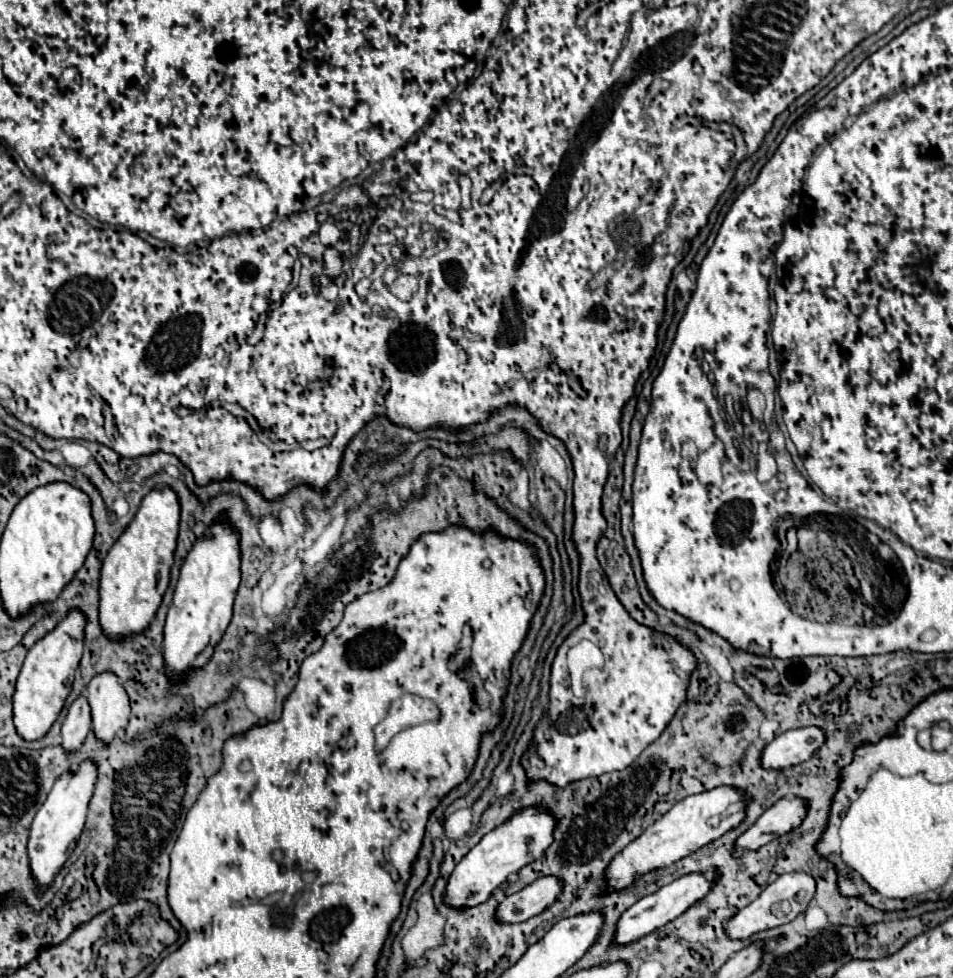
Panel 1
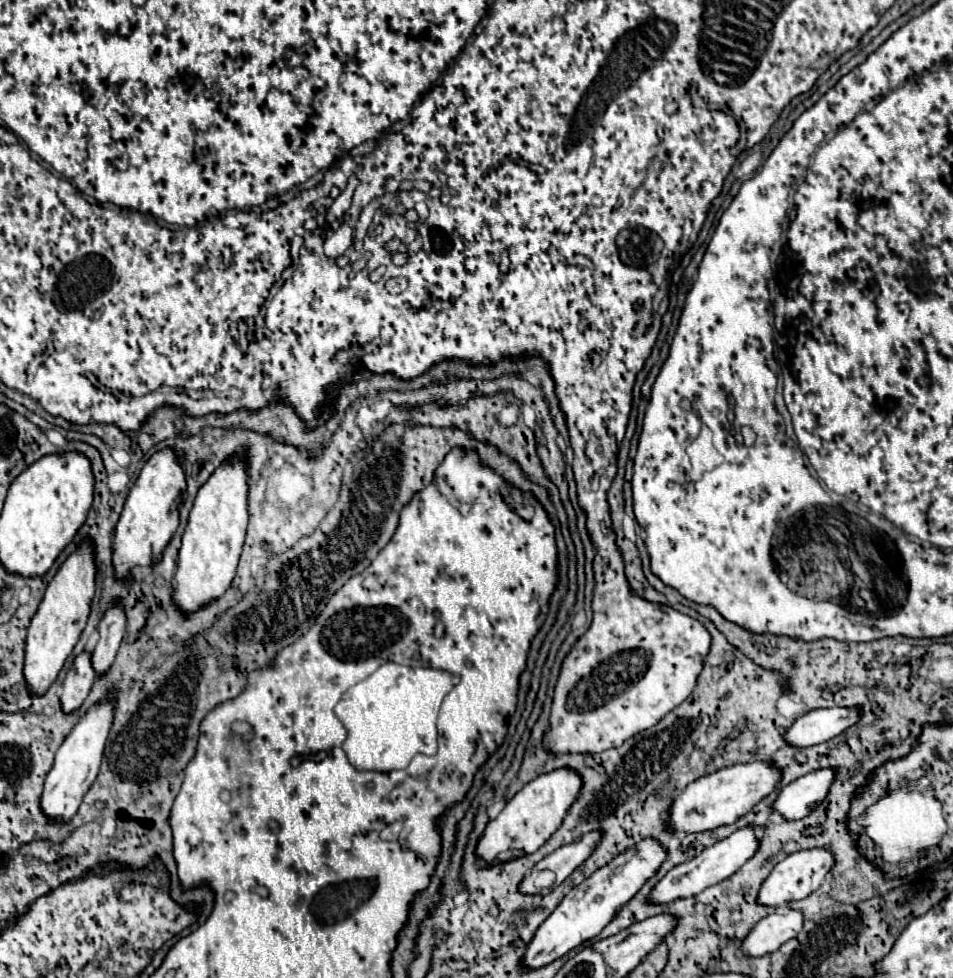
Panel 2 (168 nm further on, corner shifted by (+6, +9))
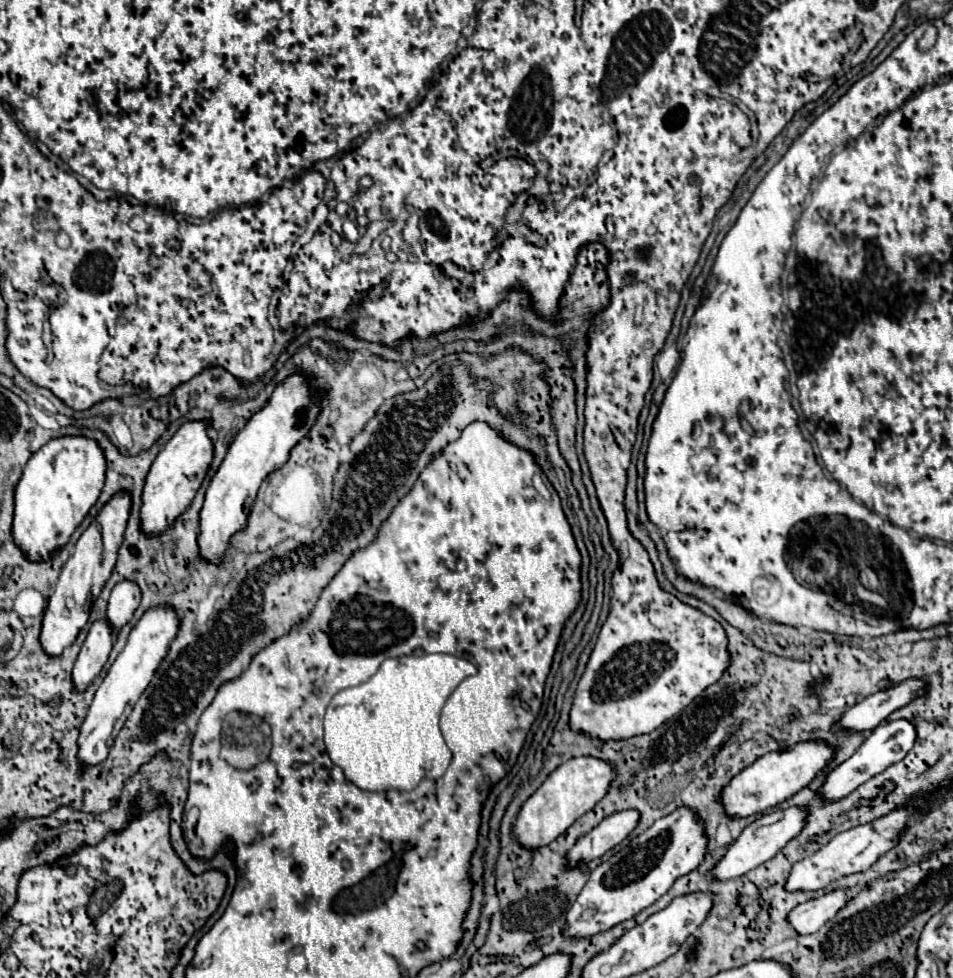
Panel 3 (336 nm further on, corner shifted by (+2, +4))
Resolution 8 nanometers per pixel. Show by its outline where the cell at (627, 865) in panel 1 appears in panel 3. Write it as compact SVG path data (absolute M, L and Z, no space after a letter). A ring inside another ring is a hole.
M797 743L783 751L773 751L763 757L759 757L753 765L745 767L739 775L735 775L721 791L719 801L725 809L725 813L731 819L741 819L749 815L763 813L765 809L771 809L785 799L789 799L793 793L803 789L813 781L813 777L831 761L833 749L825 747L823 743Z

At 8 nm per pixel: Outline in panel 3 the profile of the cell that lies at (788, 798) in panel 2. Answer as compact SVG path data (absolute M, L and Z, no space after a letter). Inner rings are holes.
M897 719L897 721L885 721L883 725L877 725L877 729L871 731L873 735L869 735L863 745L847 759L843 761L839 767L835 767L827 779L823 781L823 785L819 787L817 795L829 803L829 801L839 801L843 797L847 797L851 791L855 791L861 783L869 781L873 775L881 773L883 769L887 769L889 765L901 761L905 757L905 753L909 753L909 749L913 747L915 741L915 729L909 721L905 719Z

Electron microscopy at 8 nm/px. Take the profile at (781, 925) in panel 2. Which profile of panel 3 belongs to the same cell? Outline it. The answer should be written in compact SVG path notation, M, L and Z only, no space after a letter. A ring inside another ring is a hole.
M833 891L823 897L811 899L807 903L797 905L793 911L787 915L787 923L799 933L799 935L811 935L815 933L821 925L825 925L845 903L849 901L845 891Z

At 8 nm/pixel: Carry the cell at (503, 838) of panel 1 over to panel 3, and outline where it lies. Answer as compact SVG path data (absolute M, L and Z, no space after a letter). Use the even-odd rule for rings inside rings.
M575 757L557 767L541 787L523 803L515 823L513 835L517 843L525 849L539 849L555 841L561 833L565 833L583 813L593 809L597 801L607 793L613 781L613 769L609 763L595 759L595 757Z

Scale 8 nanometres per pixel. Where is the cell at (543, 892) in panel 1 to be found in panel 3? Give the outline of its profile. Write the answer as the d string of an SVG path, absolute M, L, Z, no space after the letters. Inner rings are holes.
M633 809L605 817L587 835L579 837L573 849L569 849L565 869L575 869L581 863L589 863L593 859L603 857L609 849L619 845L637 827L637 821L639 821L639 813Z

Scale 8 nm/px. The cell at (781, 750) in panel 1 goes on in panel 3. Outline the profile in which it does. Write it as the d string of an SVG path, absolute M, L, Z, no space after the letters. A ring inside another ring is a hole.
M903 681L893 689L869 695L855 703L851 709L847 709L839 721L831 725L833 731L851 731L851 733L861 733L861 731L871 731L875 729L881 721L885 721L895 709L901 705L907 705L917 693L923 693L925 685L921 681Z

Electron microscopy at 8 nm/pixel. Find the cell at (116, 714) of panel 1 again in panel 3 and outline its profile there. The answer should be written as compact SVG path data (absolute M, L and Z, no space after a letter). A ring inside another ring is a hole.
M121 581L113 587L107 607L107 623L115 633L131 621L135 609L139 607L139 601L141 601L141 591L131 581Z

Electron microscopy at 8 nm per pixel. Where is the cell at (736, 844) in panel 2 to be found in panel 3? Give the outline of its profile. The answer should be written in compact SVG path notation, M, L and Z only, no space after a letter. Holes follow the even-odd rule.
M797 807L779 809L779 811L767 813L767 815L761 815L757 821L753 821L749 827L743 829L743 833L735 839L733 845L729 845L723 859L719 859L713 865L713 869L709 871L709 877L719 879L719 881L727 881L727 879L735 879L735 877L741 877L741 875L749 873L757 865L775 857L787 845L787 841L797 837L797 833L801 831L803 825L805 825L805 811L797 809Z

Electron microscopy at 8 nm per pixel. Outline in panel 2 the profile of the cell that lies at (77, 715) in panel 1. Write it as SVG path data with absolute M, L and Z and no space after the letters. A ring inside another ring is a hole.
M87 650L77 654L63 680L61 704L63 704L65 712L73 712L83 704L83 700L87 698L87 694L95 682L95 676L97 674L91 664L91 654Z

